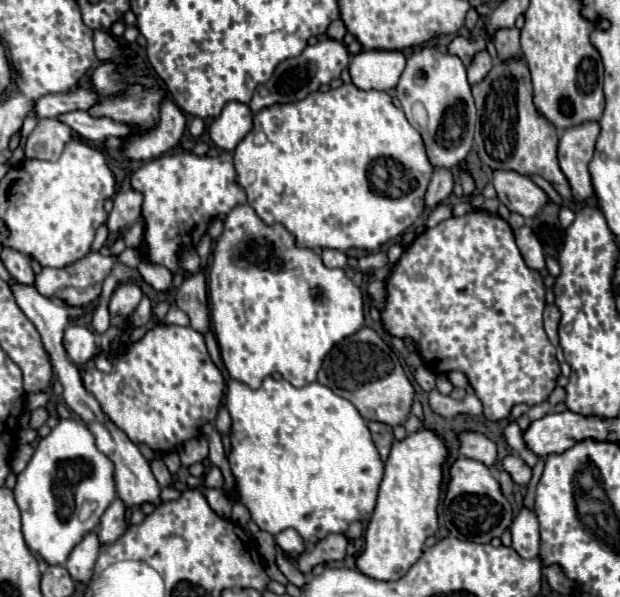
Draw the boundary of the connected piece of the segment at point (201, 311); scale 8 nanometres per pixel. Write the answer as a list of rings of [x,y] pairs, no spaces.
[[[198,271],[188,277],[174,299],[174,303],[190,317],[190,327],[200,333],[210,331],[210,315],[208,315],[208,291],[206,277]]]

